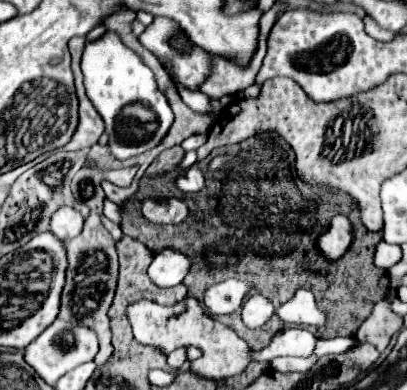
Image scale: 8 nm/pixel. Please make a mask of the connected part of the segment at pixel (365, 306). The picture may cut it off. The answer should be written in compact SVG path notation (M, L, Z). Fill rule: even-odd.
M276 133L246 139L230 147L226 155L228 161L216 173L204 173L206 185L202 191L176 191L176 197L190 209L188 217L178 225L154 225L140 215L136 197L126 199L120 207L120 229L124 235L144 243L154 253L164 249L186 249L184 255L192 261L192 267L184 277L184 285L188 287L188 295L200 303L210 285L230 277L252 281L256 291L270 297L274 307L282 307L292 299L298 287L304 287L314 293L318 307L326 313L324 339L354 337L376 301L386 297L390 289L388 273L378 269L372 261L380 233L372 233L360 223L358 209L354 209L354 201L350 201L346 193L318 191L316 195L304 185L294 171L294 151ZM234 189L256 189L258 193L248 197L256 197L258 203L264 201L268 205L268 215L262 211L262 205L254 209L254 201L238 211L238 201L242 201L242 197L238 197ZM260 191L266 191L266 195L260 195ZM338 213L344 213L350 219L354 241L340 259L330 261L318 251L318 239L326 233L330 219Z

